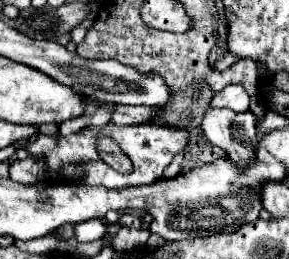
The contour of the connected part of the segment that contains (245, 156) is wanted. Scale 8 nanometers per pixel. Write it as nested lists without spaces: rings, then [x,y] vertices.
[[[206,107],[202,131],[206,139],[222,147],[236,165],[244,167],[252,159],[258,137],[256,119],[250,111],[234,113],[232,109]]]

